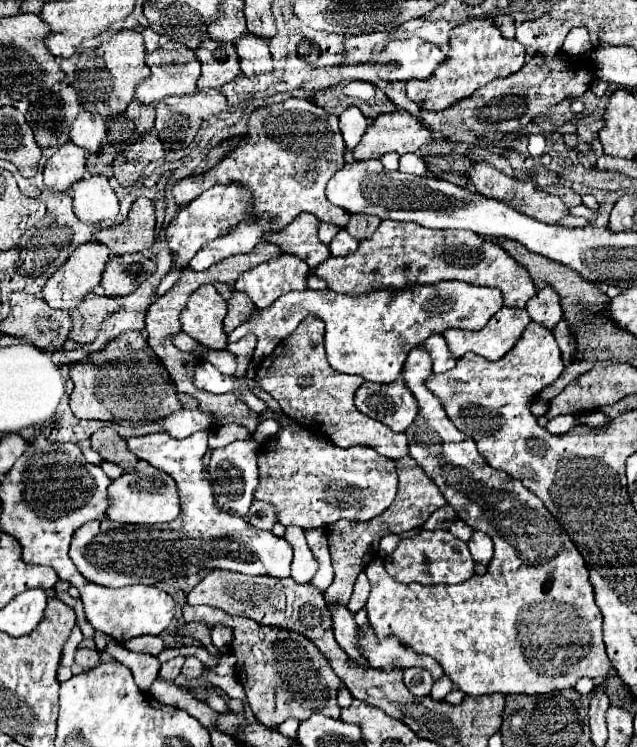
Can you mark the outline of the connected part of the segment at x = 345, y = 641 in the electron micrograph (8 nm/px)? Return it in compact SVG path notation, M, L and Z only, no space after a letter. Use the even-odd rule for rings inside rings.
M329 602L327 608L331 610L333 632L335 632L335 638L337 638L339 646L341 646L345 652L349 652L349 658L353 658L355 662L367 666L365 660L361 660L361 652L357 650L357 644L359 644L357 630L359 630L359 626L355 624L353 614L347 610L347 606L337 604L337 602Z

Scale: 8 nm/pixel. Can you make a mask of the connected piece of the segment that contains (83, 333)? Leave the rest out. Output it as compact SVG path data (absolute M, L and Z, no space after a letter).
M95 294L85 296L85 300L77 308L69 310L69 314L73 316L73 328L69 330L69 340L79 344L93 342L97 330L101 328L101 322L107 316L111 316L117 308L119 308L117 302L109 296L95 296Z

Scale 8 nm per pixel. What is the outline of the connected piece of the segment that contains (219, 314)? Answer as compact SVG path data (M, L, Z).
M203 284L187 300L181 312L181 330L191 334L203 346L213 350L227 349L228 334L224 331L223 320L227 314L225 300L213 286Z

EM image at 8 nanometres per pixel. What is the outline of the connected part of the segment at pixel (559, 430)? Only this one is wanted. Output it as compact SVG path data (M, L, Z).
M557 416L557 418L553 418L553 420L549 420L547 422L547 432L551 432L551 434L565 434L565 432L569 432L573 426L577 426L577 418L575 416Z

